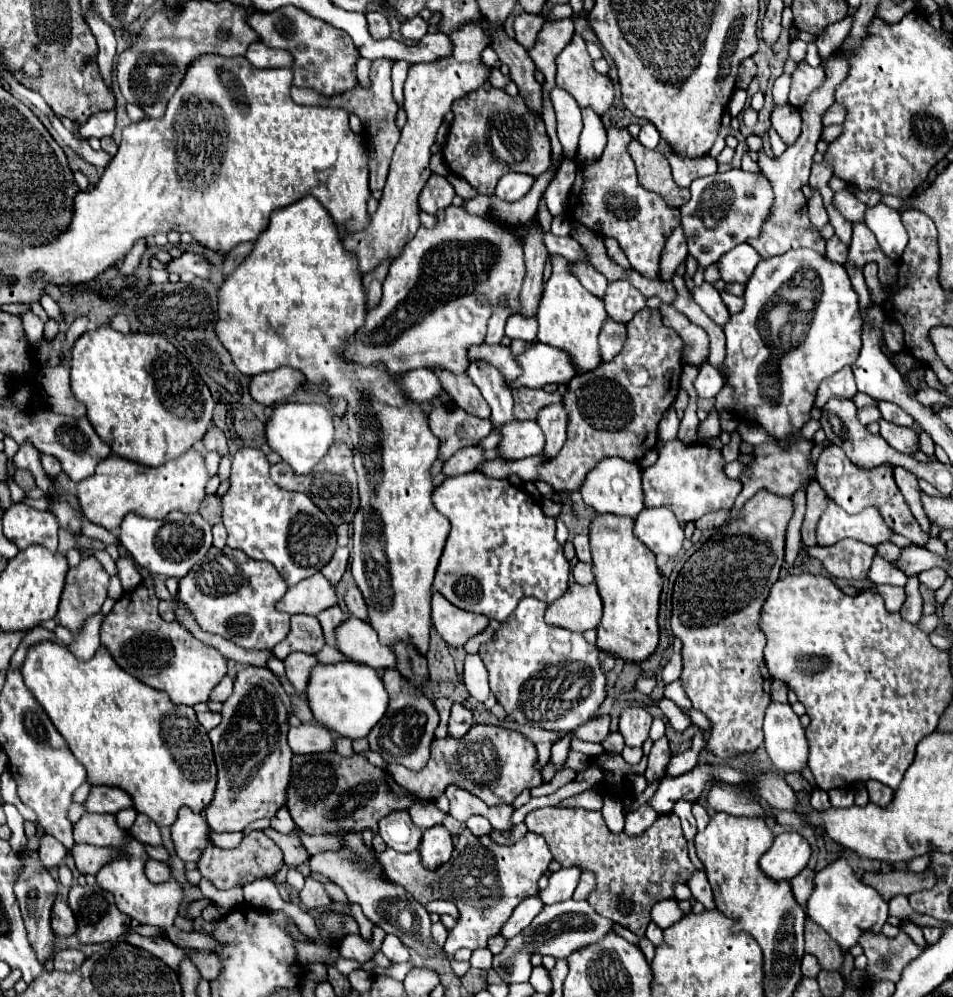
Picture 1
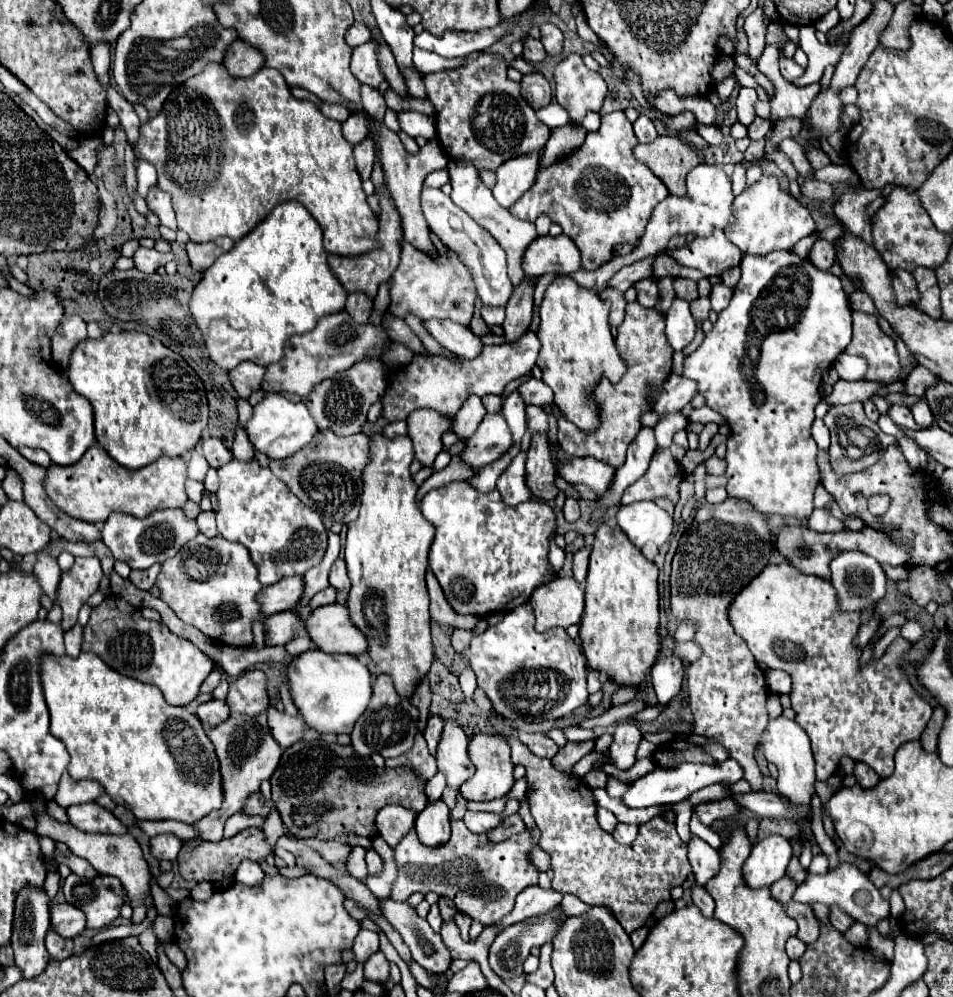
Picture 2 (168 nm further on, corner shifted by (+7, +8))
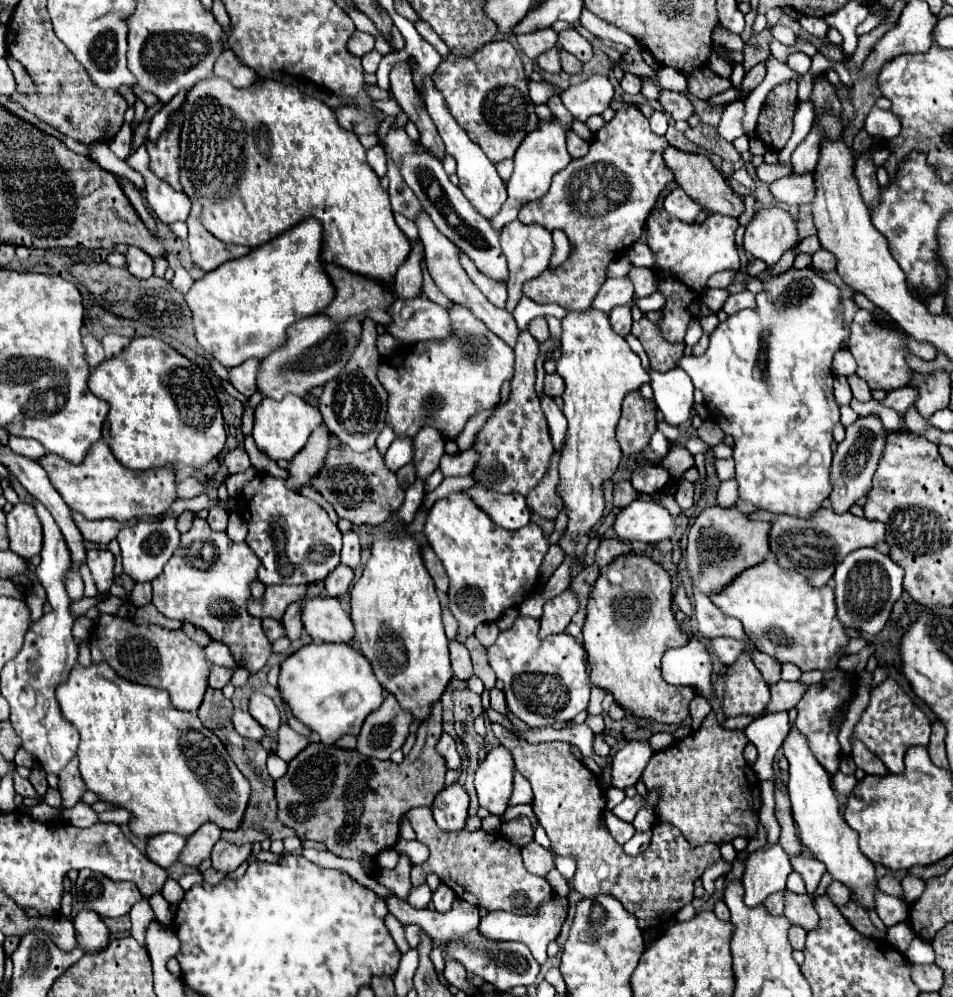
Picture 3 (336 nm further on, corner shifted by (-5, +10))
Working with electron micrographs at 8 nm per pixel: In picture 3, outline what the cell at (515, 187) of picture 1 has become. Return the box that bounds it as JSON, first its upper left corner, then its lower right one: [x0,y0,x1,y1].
[490,95,574,229]

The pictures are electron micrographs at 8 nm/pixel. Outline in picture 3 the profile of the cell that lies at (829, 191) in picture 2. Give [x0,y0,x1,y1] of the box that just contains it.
[770,173,814,205]

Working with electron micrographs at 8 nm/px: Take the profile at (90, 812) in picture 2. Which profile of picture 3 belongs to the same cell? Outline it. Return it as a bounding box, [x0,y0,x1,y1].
[62,801,100,827]

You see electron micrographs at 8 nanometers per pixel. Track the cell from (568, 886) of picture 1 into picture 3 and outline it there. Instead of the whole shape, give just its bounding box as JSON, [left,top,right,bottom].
[480,895,568,965]

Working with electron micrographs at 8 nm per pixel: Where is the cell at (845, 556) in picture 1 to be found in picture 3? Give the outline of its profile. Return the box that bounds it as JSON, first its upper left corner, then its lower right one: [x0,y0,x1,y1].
[834,547,904,635]

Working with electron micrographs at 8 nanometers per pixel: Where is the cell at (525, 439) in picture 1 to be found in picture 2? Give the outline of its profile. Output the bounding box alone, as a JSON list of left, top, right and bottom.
[460,413,512,469]

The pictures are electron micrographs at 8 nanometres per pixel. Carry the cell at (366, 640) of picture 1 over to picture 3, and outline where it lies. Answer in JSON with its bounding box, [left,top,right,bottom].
[302,599,354,643]

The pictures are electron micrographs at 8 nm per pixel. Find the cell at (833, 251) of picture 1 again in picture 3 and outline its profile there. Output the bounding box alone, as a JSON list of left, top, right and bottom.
[812,249,836,273]

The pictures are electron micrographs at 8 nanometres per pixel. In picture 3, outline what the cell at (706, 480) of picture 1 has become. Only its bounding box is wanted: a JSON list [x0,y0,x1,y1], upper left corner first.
[630,465,670,493]

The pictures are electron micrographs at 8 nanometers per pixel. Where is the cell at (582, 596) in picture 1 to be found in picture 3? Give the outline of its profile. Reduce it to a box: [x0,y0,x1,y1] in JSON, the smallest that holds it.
[540,589,580,637]

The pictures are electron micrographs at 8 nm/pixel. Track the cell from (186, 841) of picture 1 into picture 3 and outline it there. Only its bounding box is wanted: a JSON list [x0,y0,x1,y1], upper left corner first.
[146,833,186,869]

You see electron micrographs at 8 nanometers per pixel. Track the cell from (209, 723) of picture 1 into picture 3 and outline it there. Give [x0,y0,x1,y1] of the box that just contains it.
[232,709,264,741]

